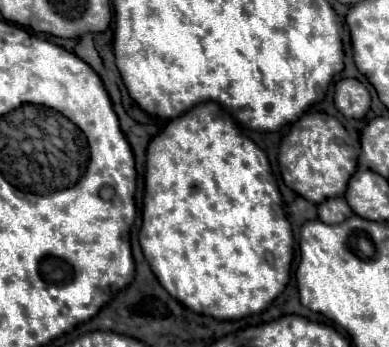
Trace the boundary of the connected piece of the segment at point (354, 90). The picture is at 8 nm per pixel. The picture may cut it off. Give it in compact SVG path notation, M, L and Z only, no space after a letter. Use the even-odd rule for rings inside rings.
M343 78L335 86L335 106L345 118L363 118L371 106L369 90L355 78Z

